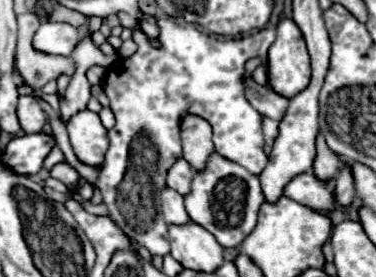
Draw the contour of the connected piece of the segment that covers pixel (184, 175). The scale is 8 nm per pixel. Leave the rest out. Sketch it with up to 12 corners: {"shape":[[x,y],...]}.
{"shape":[[177,159],[167,171],[167,187],[187,195],[193,167]]}

